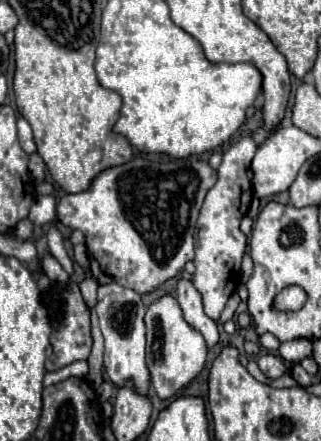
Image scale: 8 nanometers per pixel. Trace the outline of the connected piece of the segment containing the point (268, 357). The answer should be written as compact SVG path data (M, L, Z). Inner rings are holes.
M265 354L265 356L261 356L261 358L259 358L259 368L261 368L261 372L263 372L267 378L271 378L271 380L283 376L285 370L287 370L287 368L285 368L285 362L283 362L277 354Z

